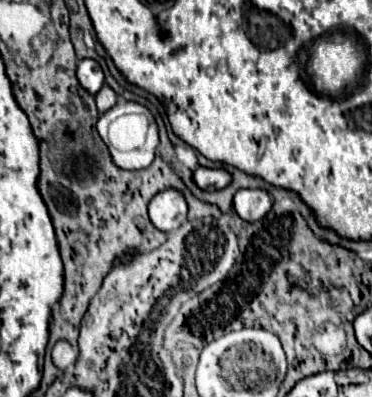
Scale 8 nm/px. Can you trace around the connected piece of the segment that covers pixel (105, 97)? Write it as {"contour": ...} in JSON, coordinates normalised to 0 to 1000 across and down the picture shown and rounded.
{"contour":[[[277,217],[277,222],[261,232],[255,257],[261,257],[266,287],[282,287],[282,282],[315,257],[315,242],[309,242],[309,232],[304,232],[293,217]]]}

